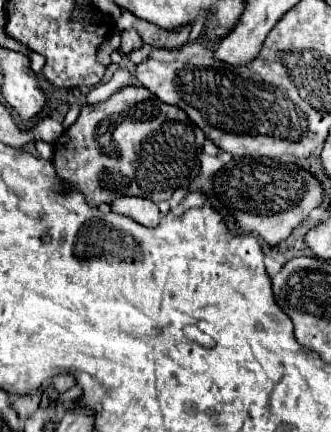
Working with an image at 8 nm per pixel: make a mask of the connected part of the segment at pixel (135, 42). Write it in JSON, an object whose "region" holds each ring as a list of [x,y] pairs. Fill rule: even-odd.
{"region":[[[130,29],[130,31],[122,31],[120,37],[122,37],[120,51],[122,51],[124,55],[130,55],[134,49],[140,49],[140,45],[142,45],[142,39],[140,39],[138,31],[134,31],[134,29]]]}

